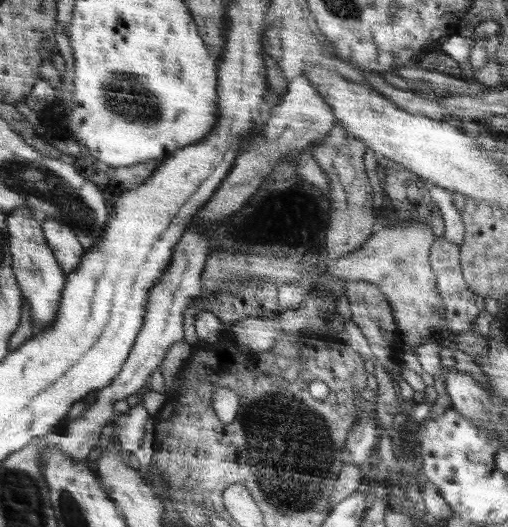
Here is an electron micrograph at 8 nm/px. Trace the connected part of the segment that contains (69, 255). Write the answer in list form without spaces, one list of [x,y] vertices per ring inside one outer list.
[[[48,217],[44,223],[44,234],[48,245],[56,253],[58,263],[61,263],[66,273],[74,271],[85,252],[76,234],[66,224],[52,217]]]

